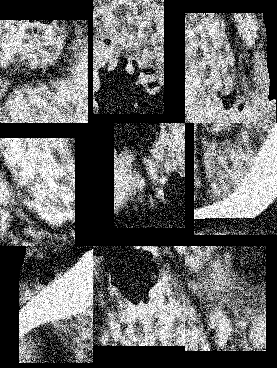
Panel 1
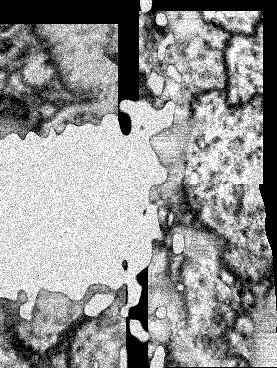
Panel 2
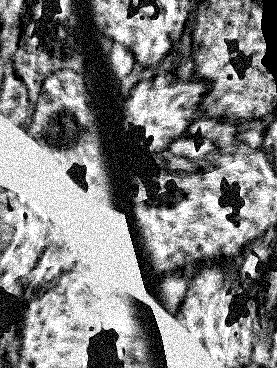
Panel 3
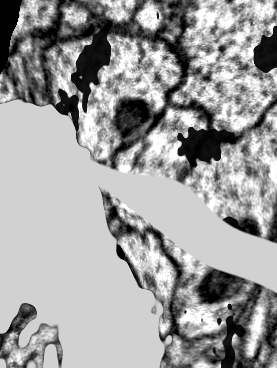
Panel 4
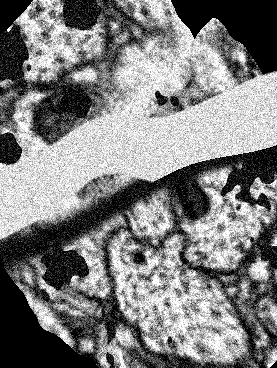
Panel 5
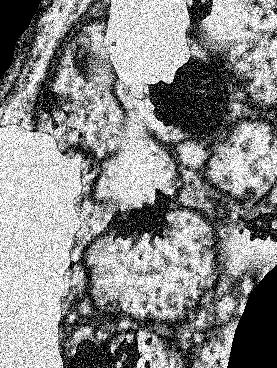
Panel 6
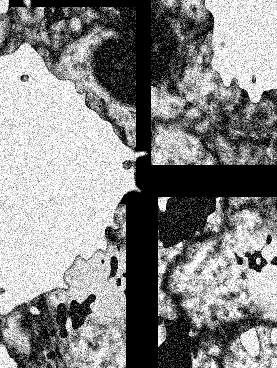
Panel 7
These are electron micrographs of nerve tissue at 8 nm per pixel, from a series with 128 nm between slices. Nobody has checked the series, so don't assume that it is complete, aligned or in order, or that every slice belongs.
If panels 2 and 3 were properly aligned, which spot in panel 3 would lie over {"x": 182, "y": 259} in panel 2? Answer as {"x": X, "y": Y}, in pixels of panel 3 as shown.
{"x": 139, "y": 79}

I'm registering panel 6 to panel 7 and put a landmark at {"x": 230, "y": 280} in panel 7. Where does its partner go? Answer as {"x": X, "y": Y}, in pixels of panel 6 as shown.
{"x": 147, "y": 271}

